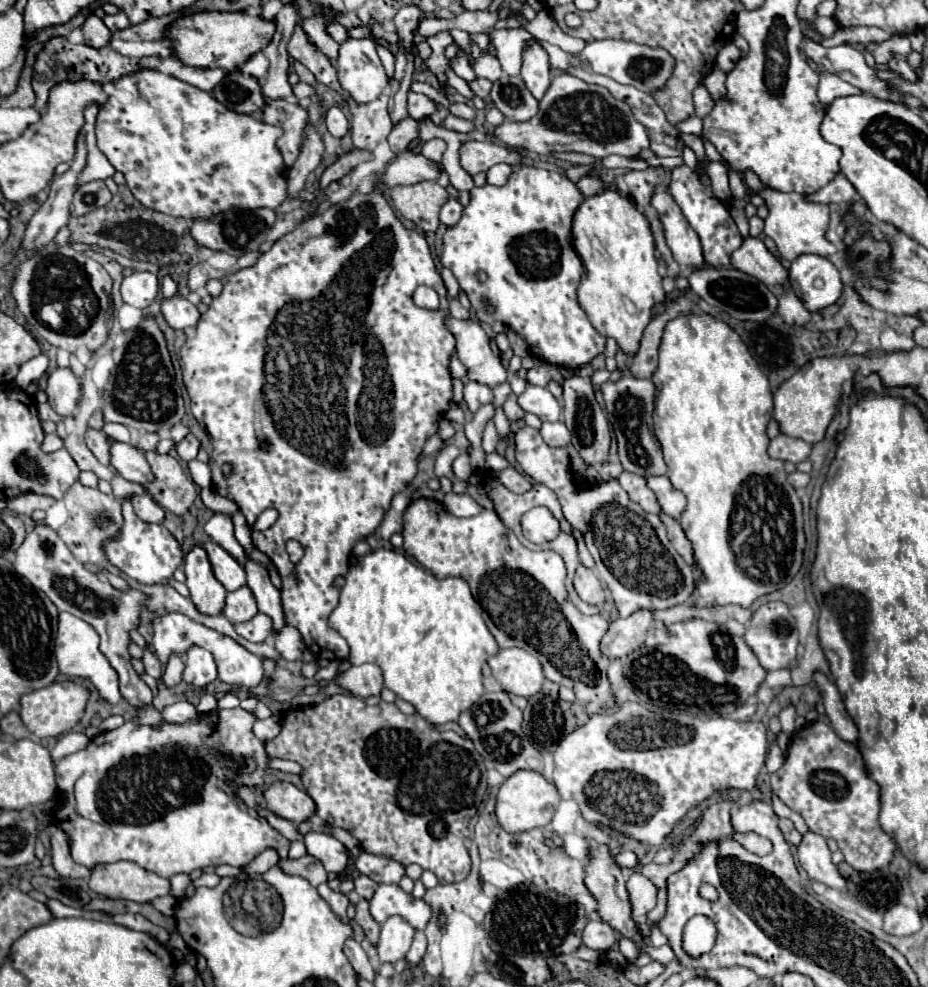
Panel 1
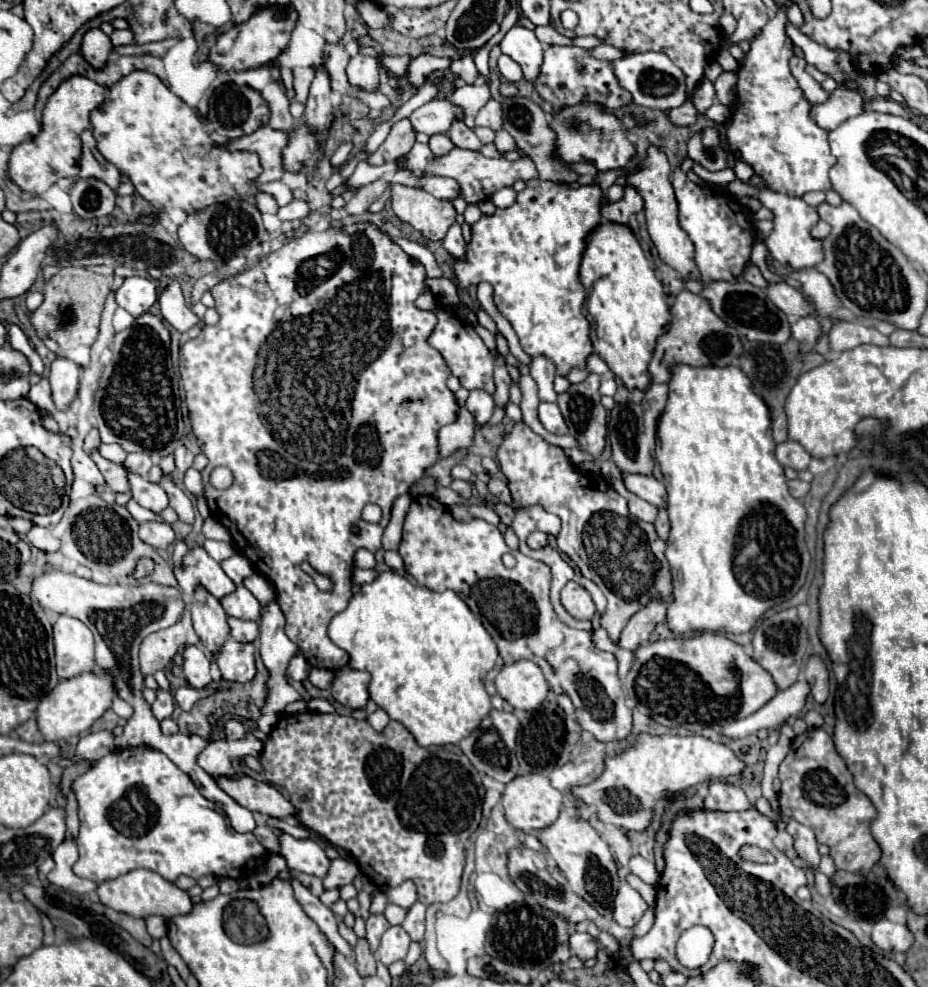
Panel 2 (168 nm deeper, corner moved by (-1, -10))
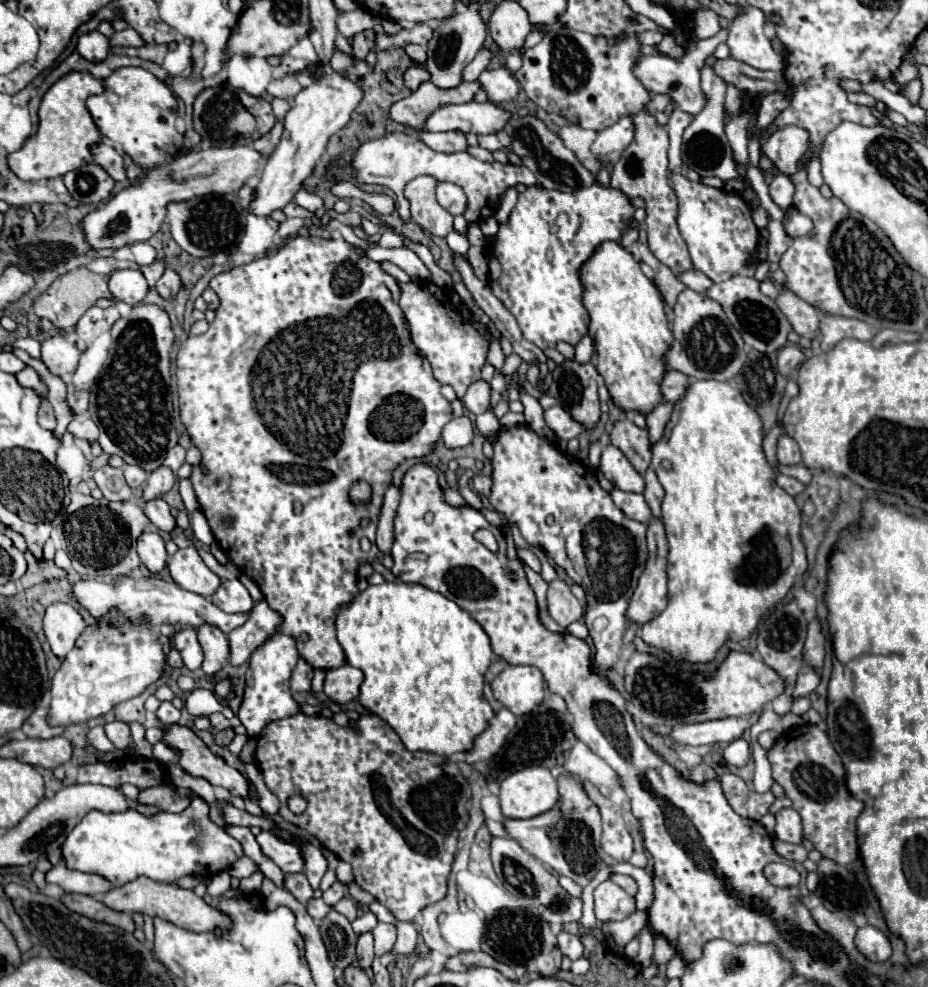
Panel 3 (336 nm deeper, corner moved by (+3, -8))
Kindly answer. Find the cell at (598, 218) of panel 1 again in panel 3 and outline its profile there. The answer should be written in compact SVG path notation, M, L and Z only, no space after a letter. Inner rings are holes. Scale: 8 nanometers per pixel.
M603 242L595 254L583 264L581 268L581 282L585 288L583 304L589 312L589 336L595 344L597 356L597 372L603 376L605 386L621 410L635 410L643 416L655 410L655 406L663 400L661 398L661 380L667 372L665 354L673 346L673 334L669 330L667 316L663 312L663 300L655 284L641 272L635 258L617 242Z

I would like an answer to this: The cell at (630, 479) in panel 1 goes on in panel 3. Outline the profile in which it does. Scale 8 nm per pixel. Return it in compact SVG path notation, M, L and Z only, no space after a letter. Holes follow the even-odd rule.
M615 488L611 492L611 498L615 502L615 506L631 520L645 520L645 524L651 520L651 510L643 498L643 494L637 494L637 492L623 492L619 488Z

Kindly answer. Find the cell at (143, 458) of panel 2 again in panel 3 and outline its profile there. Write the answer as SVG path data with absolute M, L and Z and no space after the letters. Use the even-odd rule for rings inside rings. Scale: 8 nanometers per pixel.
M127 466L127 468L125 468L125 478L127 478L127 484L129 484L133 490L141 488L141 486L145 484L147 476L149 476L149 474L147 474L143 468L137 468L137 466Z

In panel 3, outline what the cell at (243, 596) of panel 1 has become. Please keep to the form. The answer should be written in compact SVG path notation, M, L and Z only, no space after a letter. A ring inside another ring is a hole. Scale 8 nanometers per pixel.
M237 578L223 580L211 596L211 602L219 606L223 612L249 612L253 608L253 600L247 588Z

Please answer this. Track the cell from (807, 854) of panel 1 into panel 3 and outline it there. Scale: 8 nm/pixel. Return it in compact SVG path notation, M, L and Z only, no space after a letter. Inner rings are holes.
M781 808L775 814L777 826L775 826L775 834L779 840L785 842L793 842L793 844L801 844L803 840L803 828L801 828L801 816L793 810L793 808Z

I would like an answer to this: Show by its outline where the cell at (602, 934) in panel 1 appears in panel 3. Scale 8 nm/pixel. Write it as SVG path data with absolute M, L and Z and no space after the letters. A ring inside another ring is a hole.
M561 932L557 936L557 946L563 952L563 956L567 956L569 960L577 960L583 954L583 944L581 944L579 936L569 934L569 932Z

